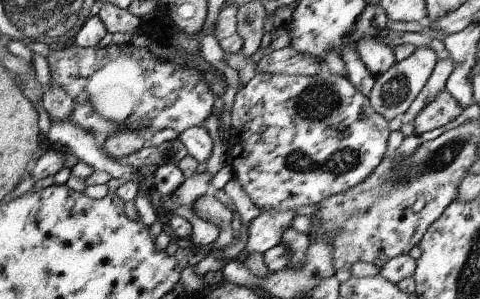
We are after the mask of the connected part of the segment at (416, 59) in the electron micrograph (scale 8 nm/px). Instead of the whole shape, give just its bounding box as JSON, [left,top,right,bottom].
[368,46,437,122]

